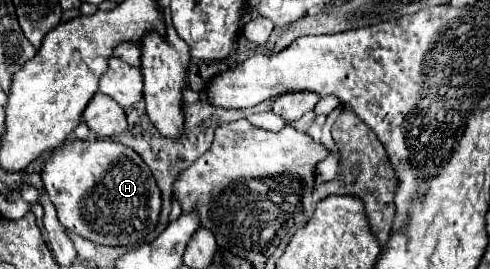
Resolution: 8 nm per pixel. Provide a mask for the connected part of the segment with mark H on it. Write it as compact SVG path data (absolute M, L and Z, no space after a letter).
M69 140L41 168L59 222L95 244L133 246L151 234L161 214L161 190L141 156L113 140Z

